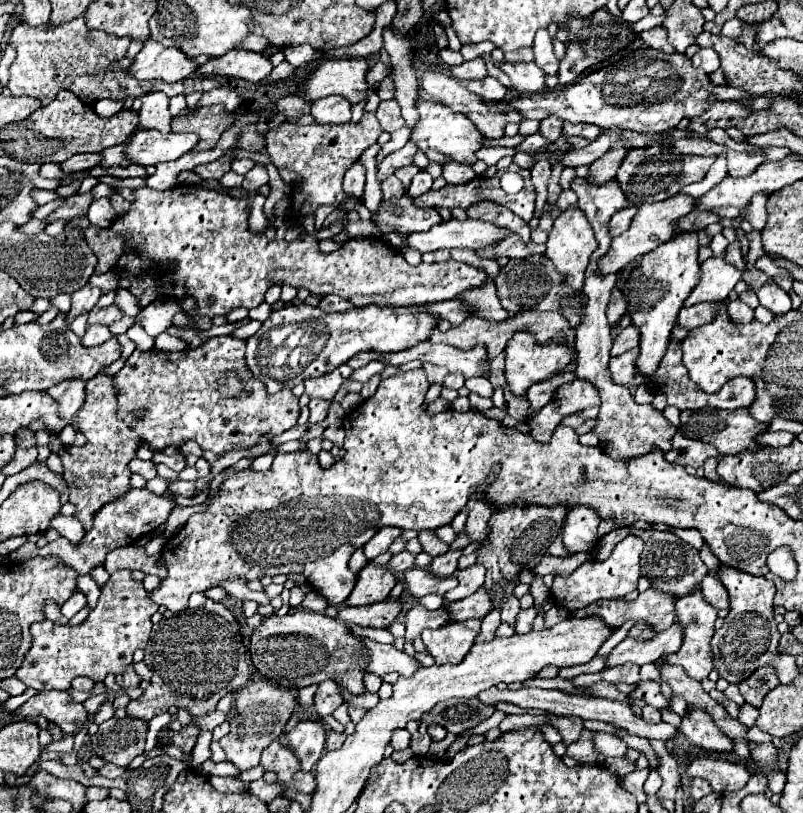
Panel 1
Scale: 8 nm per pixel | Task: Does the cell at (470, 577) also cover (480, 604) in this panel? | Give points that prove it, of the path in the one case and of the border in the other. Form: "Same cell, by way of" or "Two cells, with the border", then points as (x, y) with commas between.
Two cells, with the border (445, 603), (453, 603), (460, 601), (460, 599), (465, 599), (483, 586)

